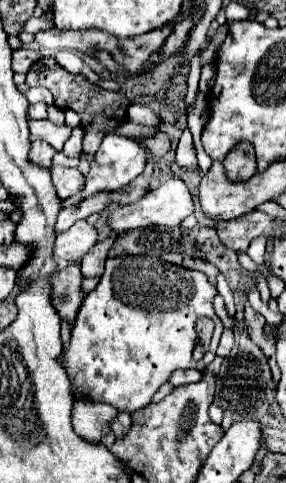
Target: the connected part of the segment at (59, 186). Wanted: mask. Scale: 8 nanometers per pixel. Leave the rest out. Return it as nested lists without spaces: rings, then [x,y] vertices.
[[[51,166],[51,176],[55,180],[55,190],[59,198],[75,196],[85,186],[85,176],[77,168],[63,168],[63,166]]]

